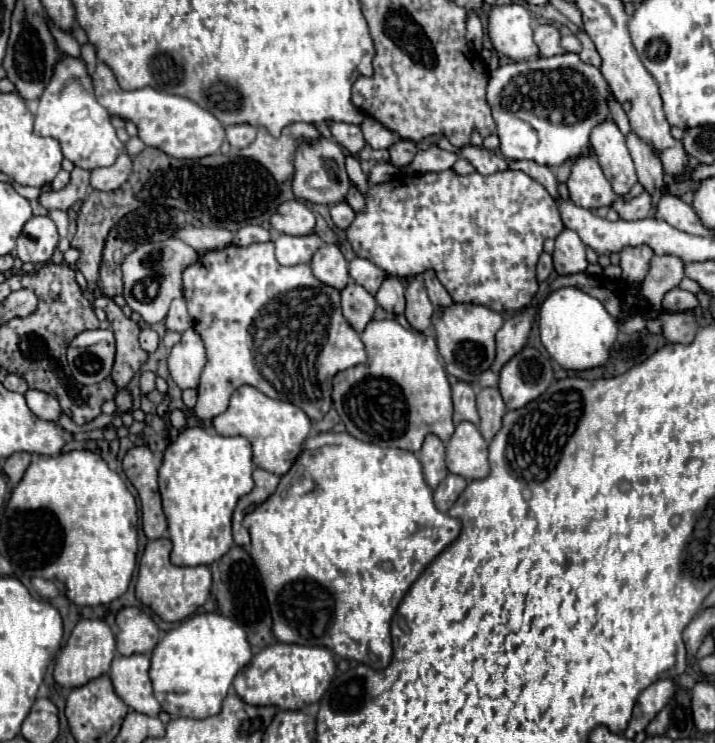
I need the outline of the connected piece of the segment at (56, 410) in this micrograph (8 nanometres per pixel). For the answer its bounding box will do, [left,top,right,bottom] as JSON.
[25,389,61,421]

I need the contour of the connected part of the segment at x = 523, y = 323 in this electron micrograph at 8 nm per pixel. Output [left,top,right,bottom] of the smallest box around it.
[491,307,537,373]

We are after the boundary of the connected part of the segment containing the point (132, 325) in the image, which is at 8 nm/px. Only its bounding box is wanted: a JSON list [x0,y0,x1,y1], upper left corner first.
[93,295,147,389]

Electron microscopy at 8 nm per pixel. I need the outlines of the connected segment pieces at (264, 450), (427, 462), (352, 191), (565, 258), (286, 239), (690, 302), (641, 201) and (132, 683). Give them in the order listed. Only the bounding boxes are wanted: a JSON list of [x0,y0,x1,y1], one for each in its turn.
[[213,385,311,475],[417,433,447,489],[347,183,365,213],[553,229,587,275],[275,233,323,265],[661,287,699,311],[611,191,653,221],[109,655,161,717]]

